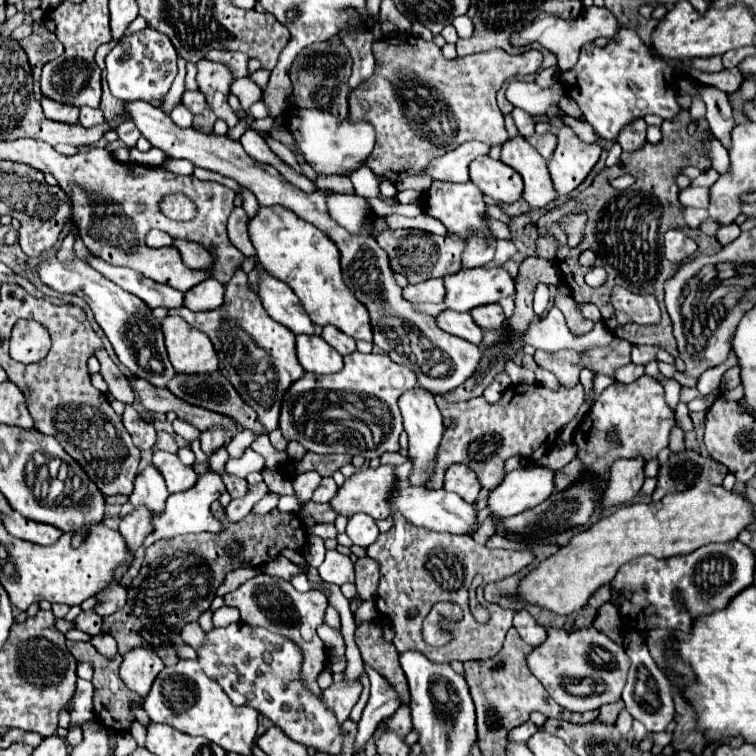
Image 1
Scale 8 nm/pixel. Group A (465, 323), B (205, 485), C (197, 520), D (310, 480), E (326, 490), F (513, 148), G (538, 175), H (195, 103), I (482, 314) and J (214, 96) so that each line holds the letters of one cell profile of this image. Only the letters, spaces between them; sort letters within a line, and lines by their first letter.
A
B C
D
E
F G
H
I
J

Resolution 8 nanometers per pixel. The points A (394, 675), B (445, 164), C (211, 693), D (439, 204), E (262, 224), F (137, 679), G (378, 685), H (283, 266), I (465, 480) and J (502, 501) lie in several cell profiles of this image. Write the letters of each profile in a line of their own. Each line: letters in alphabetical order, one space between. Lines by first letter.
A
B
C
D
E H
F
G
I
J

